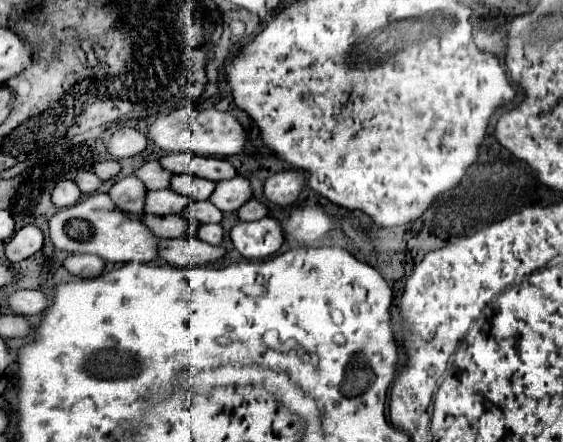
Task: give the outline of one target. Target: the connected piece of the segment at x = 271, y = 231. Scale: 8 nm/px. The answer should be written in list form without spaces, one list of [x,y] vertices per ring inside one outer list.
[[[264,217],[252,223],[236,223],[230,231],[230,239],[242,257],[264,259],[282,247],[284,231],[280,221]]]

